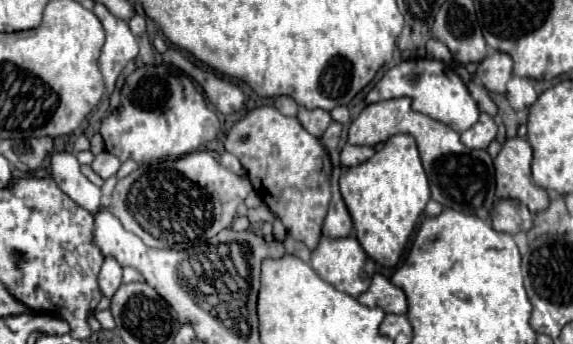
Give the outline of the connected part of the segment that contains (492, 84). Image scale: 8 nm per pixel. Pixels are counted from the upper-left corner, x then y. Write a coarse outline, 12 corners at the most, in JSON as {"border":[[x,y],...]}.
{"border":[[491,52],[477,68],[477,80],[489,92],[505,92],[513,60]]}

